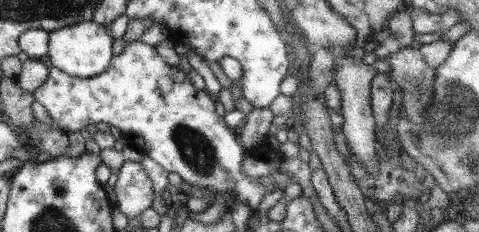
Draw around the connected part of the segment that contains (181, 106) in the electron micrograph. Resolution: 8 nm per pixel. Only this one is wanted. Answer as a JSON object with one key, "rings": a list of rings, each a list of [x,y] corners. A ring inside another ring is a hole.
{"rings":[[[140,39],[124,45],[123,51],[112,56],[106,70],[90,78],[72,78],[57,68],[50,67],[48,76],[40,86],[37,86],[31,95],[39,102],[53,122],[67,133],[80,131],[87,124],[104,124],[116,126],[121,130],[124,144],[137,150],[140,154],[149,156],[160,164],[166,172],[178,174],[182,181],[190,186],[204,188],[213,196],[225,194],[232,190],[234,202],[242,202],[252,210],[261,203],[265,193],[274,190],[273,182],[268,178],[258,178],[245,175],[241,171],[242,161],[246,151],[238,144],[231,129],[224,123],[224,119],[214,111],[215,99],[206,91],[196,89],[189,76],[179,68],[170,66],[155,51],[153,46],[144,44]],[[162,76],[172,78],[172,89],[168,93],[160,93],[156,88],[156,81]]]}

